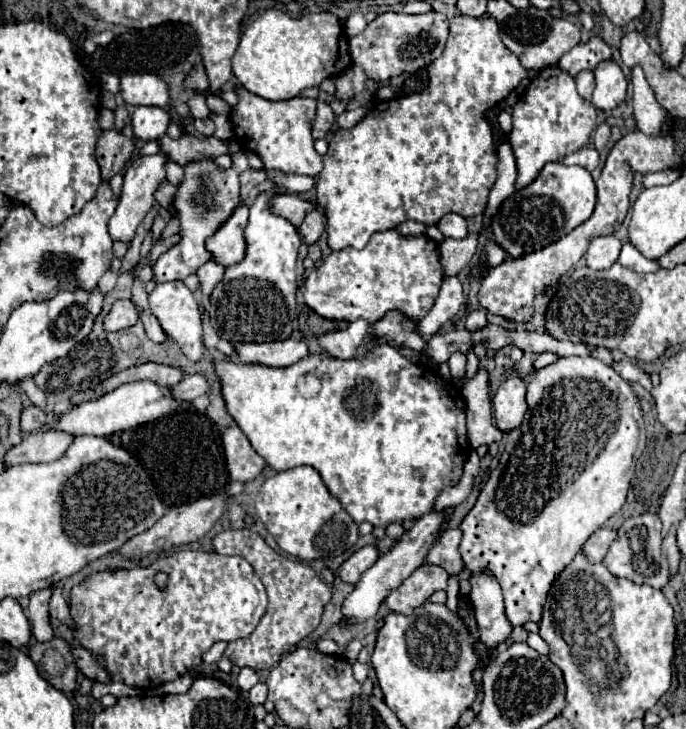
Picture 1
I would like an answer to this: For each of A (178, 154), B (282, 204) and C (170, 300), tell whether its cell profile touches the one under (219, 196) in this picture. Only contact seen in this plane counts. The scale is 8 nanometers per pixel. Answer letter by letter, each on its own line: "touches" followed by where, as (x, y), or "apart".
A: touches (197, 159)
B: apart
C: touches (169, 280)

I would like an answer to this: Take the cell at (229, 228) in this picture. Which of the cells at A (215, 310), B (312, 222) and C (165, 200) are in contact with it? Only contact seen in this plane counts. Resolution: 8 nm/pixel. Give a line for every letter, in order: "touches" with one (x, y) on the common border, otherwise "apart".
A: touches (244, 239)
B: apart
C: apart

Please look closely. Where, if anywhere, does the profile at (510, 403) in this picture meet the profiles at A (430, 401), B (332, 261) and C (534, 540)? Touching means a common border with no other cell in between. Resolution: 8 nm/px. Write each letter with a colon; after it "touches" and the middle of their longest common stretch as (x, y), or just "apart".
A: apart
B: apart
C: touches (526, 410)

